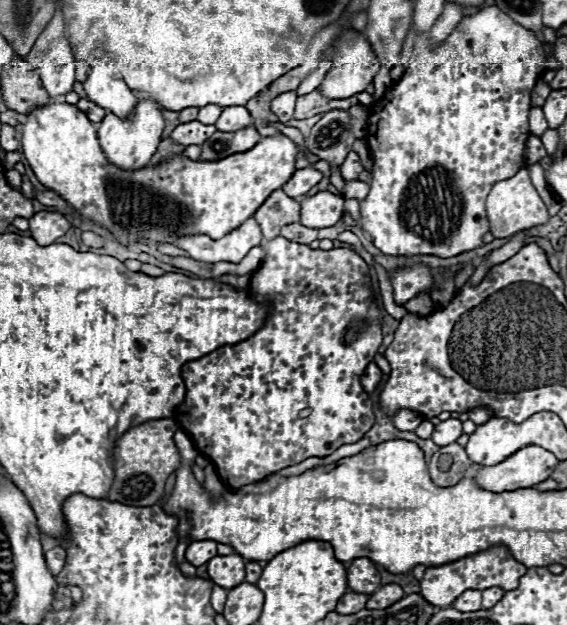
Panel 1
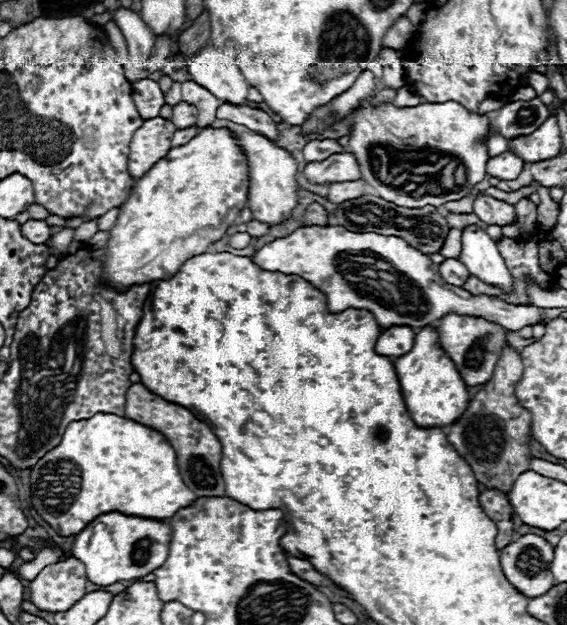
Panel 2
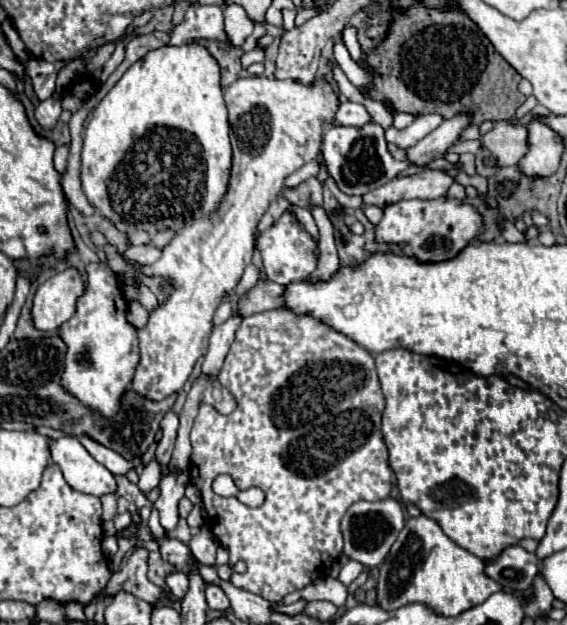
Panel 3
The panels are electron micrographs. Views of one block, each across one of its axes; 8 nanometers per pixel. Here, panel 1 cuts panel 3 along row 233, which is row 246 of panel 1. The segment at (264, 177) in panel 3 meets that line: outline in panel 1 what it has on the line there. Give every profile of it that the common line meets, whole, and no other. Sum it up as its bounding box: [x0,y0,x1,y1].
[174,218,262,264]

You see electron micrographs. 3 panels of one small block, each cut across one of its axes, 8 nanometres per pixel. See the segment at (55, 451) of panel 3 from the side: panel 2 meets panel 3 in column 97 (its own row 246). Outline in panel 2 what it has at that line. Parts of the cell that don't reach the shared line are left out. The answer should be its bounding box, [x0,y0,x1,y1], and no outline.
[458,226,512,290]

